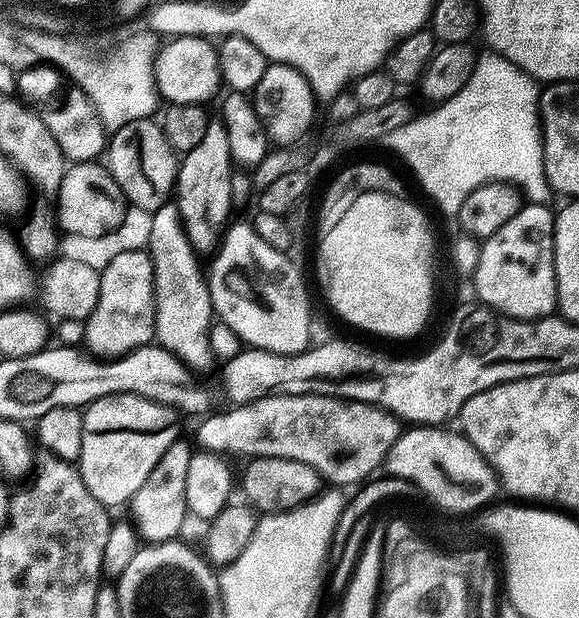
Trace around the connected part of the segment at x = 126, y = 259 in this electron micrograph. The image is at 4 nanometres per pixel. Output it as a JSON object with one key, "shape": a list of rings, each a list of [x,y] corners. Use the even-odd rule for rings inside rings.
{"shape":[[[147,249],[124,250],[108,262],[108,267],[100,270],[100,295],[94,312],[86,320],[83,345],[87,353],[100,360],[119,360],[131,354],[139,346],[149,345],[156,337],[156,301],[154,300],[154,280],[152,260]]]}

